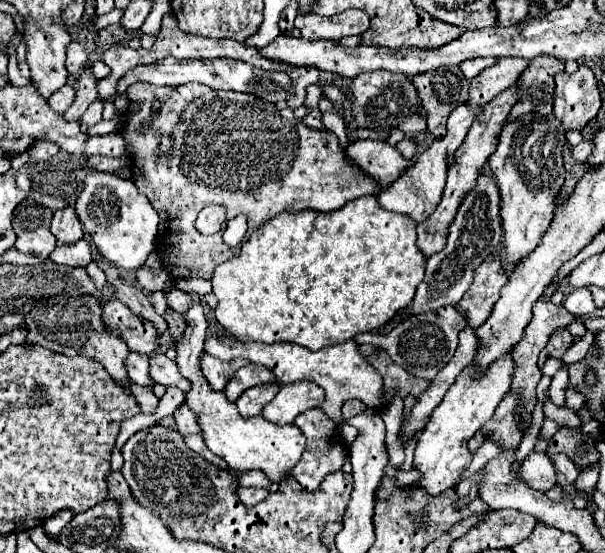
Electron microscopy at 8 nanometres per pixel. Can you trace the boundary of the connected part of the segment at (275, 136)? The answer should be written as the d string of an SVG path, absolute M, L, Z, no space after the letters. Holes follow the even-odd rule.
M134 83L132 87L128 87L126 95L130 103L138 105L138 109L132 115L124 113L124 125L120 125L120 133L128 143L128 157L134 169L134 185L150 199L152 207L162 215L158 245L164 251L164 269L170 273L170 281L164 293L178 289L180 279L212 279L216 265L224 263L240 251L240 247L230 249L222 241L222 233L202 235L196 229L196 217L206 205L222 205L226 209L226 219L246 215L248 239L254 229L274 219L282 211L334 211L344 207L344 203L350 199L362 195L376 195L380 191L378 183L374 183L352 163L348 163L344 151L338 147L338 137L334 133L320 133L306 127L300 119L294 117L288 107L278 111L276 105L256 95L214 91L200 83L186 83L178 87ZM156 99L160 99L162 105L156 113L156 119L152 119L152 103ZM146 121L150 121L148 127L144 127ZM160 135L172 135L172 159L164 159L164 155L156 151L156 147L160 147Z

